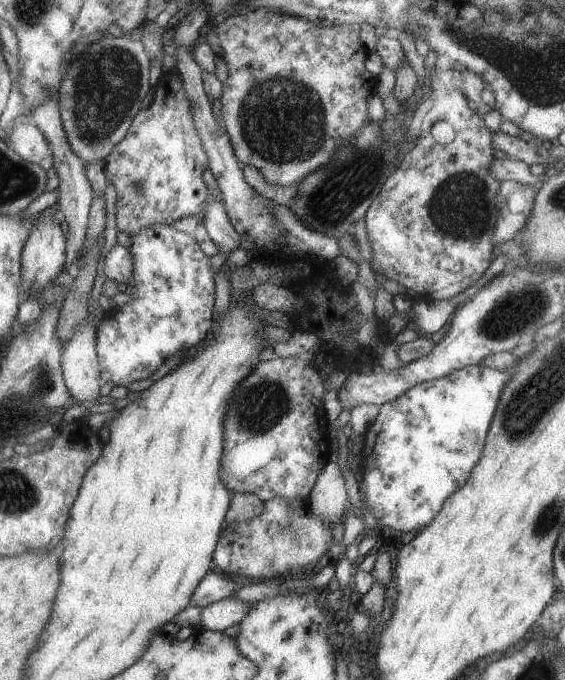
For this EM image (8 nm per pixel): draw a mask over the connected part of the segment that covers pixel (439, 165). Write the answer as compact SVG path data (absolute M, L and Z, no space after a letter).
M436 66L433 67L431 72L431 86L434 104L423 118L420 135L416 137L416 144L412 150L405 154L398 169L386 178L386 182L382 184L380 194L374 198L372 204L370 204L370 208L368 208L364 215L364 218L366 218L368 242L370 242L370 248L372 248L372 254L374 254L372 256L371 270L403 286L406 289L406 294L411 299L420 296L426 298L426 300L430 300L430 302L450 300L450 298L458 296L460 292L464 292L466 288L470 288L474 282L478 282L482 278L482 274L490 266L490 256L492 256L492 250L495 247L492 244L492 236L494 236L494 226L496 226L496 218L498 218L495 195L498 194L498 188L500 188L501 182L498 182L490 174L490 164L492 164L492 160L495 158L495 152L492 148L492 133L484 125L483 117L469 105L468 99L452 83L453 73L453 69L441 71L437 70Z

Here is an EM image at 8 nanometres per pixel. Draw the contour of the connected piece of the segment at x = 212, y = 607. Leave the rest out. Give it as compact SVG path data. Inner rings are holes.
M228 597L216 601L202 609L199 629L224 631L229 626L240 624L250 610L252 603L244 603L238 598Z

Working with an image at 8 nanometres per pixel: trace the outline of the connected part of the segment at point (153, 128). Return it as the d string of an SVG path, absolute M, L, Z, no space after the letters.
M162 71L152 103L138 111L124 137L104 158L104 172L116 192L118 230L136 236L152 224L173 226L176 220L200 216L206 222L206 204L211 197L203 174L208 156L194 126L190 102L180 72Z

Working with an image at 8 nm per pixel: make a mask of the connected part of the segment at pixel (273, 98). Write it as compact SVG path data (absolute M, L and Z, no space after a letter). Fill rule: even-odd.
M268 8L248 9L234 15L227 15L218 18L211 23L212 30L218 36L218 42L224 50L224 59L228 68L228 78L222 83L222 120L226 127L226 132L230 137L236 158L242 165L250 165L257 168L264 180L276 186L298 186L312 170L320 168L334 156L334 150L342 142L350 142L348 138L358 134L366 124L368 124L368 102L366 98L376 90L376 78L366 70L364 61L368 57L369 50L360 41L359 24L338 24L334 26L321 26L312 24L304 18L298 16L284 16L270 12Z

